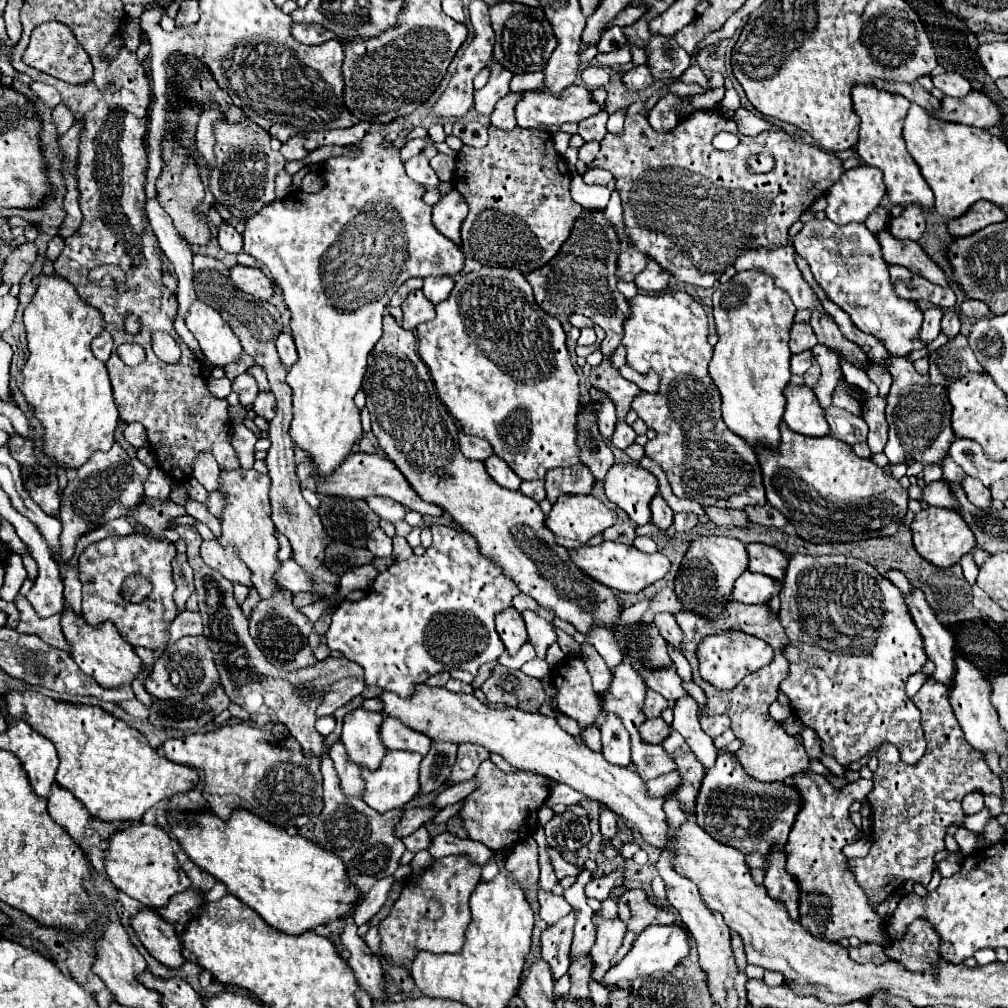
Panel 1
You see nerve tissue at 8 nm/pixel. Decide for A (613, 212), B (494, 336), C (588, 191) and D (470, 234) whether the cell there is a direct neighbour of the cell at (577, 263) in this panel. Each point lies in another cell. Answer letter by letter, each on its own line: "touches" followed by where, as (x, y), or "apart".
A: touches (611, 225)
B: touches (536, 299)
C: touches (592, 210)
D: touches (559, 248)

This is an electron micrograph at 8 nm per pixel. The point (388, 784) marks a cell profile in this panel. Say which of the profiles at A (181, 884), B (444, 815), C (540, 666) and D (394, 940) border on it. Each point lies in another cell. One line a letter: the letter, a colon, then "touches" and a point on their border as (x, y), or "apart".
A: apart
B: apart
C: apart
D: apart

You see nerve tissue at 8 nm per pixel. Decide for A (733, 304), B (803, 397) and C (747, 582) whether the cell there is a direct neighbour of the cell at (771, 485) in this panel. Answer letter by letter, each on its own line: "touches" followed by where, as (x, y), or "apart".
A: touches (778, 445)
B: touches (803, 434)
C: apart

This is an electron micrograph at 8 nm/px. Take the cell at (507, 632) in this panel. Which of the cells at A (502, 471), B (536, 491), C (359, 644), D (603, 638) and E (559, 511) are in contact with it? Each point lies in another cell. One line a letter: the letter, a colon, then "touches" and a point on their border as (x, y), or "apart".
A: apart
B: apart
C: touches (496, 629)
D: apart
E: apart

